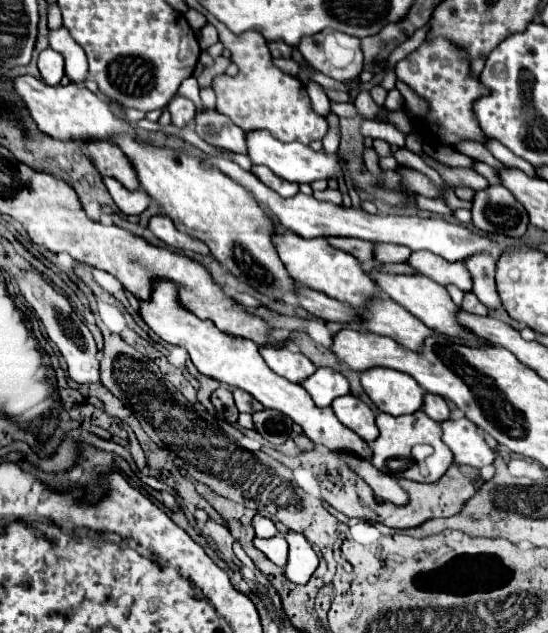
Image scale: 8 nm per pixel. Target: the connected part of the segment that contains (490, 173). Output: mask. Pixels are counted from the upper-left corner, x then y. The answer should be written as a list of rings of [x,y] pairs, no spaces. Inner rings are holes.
[[[473,159],[473,169],[475,169],[479,175],[483,175],[489,183],[499,183],[499,181],[495,179],[495,171],[493,171],[487,163],[483,163],[483,161],[475,161],[475,159]]]

